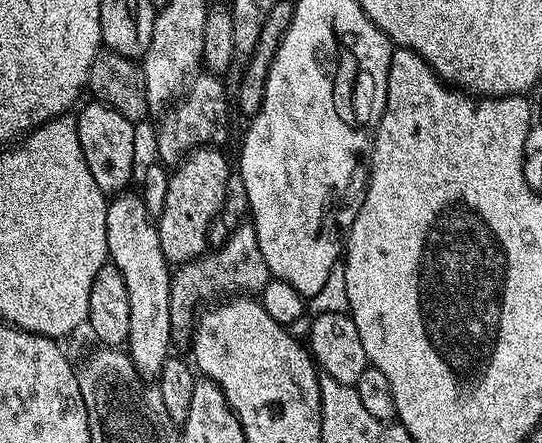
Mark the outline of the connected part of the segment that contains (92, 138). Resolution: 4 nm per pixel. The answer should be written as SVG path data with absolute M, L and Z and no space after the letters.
M82 104L75 113L79 147L83 149L83 159L87 159L87 167L91 170L91 176L95 178L99 191L106 195L116 195L130 188L133 164L137 161L137 133L133 130L136 128L134 122L128 121L110 106L90 104Z

